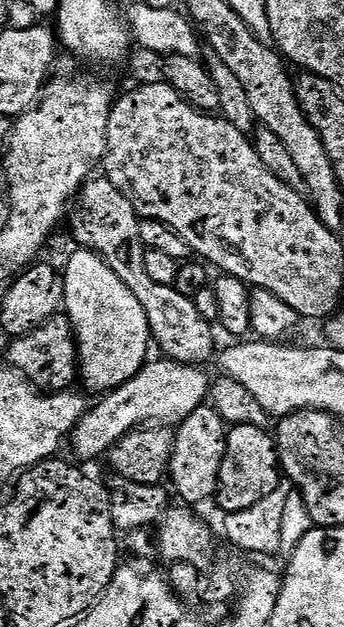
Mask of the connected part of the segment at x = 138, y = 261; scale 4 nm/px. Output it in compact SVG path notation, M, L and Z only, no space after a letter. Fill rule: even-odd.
M97 180L92 182L93 189L86 188L80 194L76 202L77 210L75 205L72 210L73 218L72 213L68 218L69 225L73 228L73 237L78 241L76 244L82 249L98 253L107 263L107 267L111 267L111 271L115 271L115 275L119 275L119 279L127 283L135 299L139 299L139 307L143 307L147 315L149 331L156 348L158 345L168 360L196 366L212 357L214 360L215 350L218 348L217 341L213 338L214 322L203 319L194 298L183 295L174 286L151 280L151 275L147 275L145 244L139 235L142 218L138 217L135 207L131 207L127 195L120 193L110 181Z

